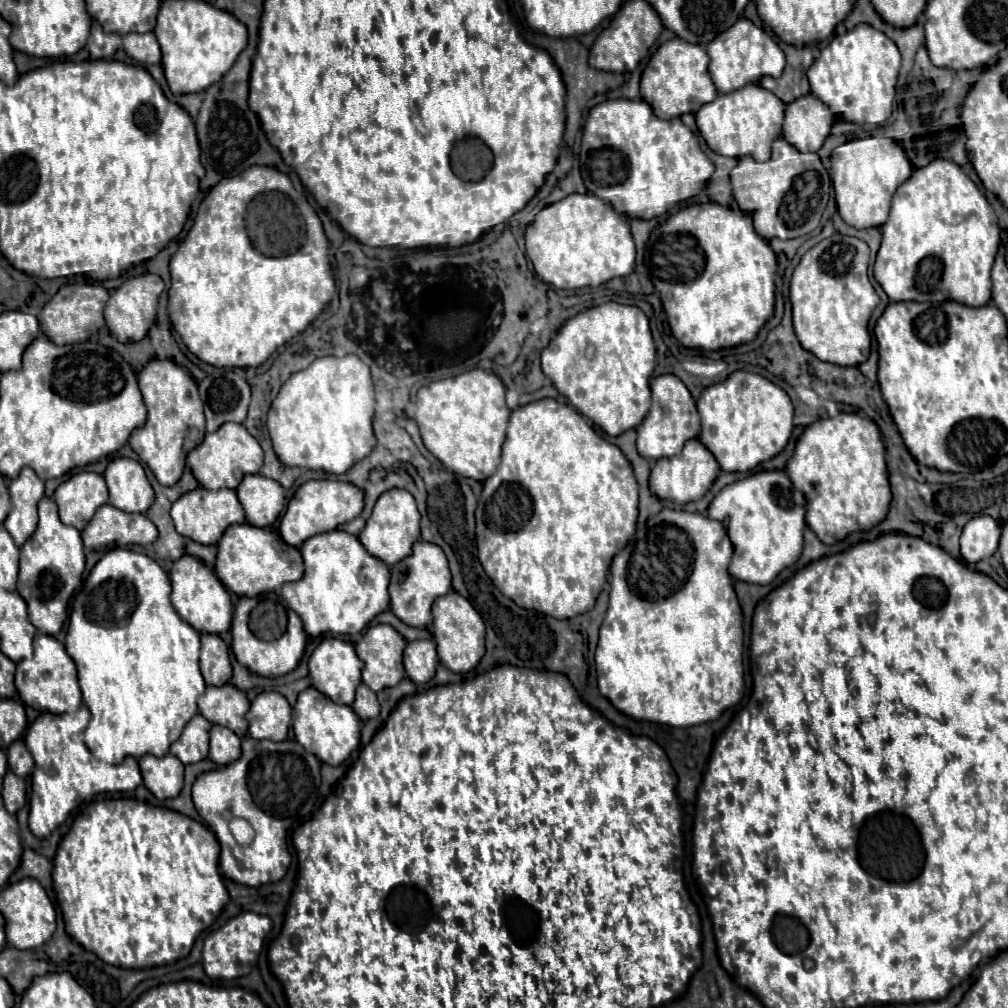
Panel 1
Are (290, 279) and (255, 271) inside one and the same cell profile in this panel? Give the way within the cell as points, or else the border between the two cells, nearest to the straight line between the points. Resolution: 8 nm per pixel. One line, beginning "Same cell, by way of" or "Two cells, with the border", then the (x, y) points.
Same cell, by way of (290, 265)

